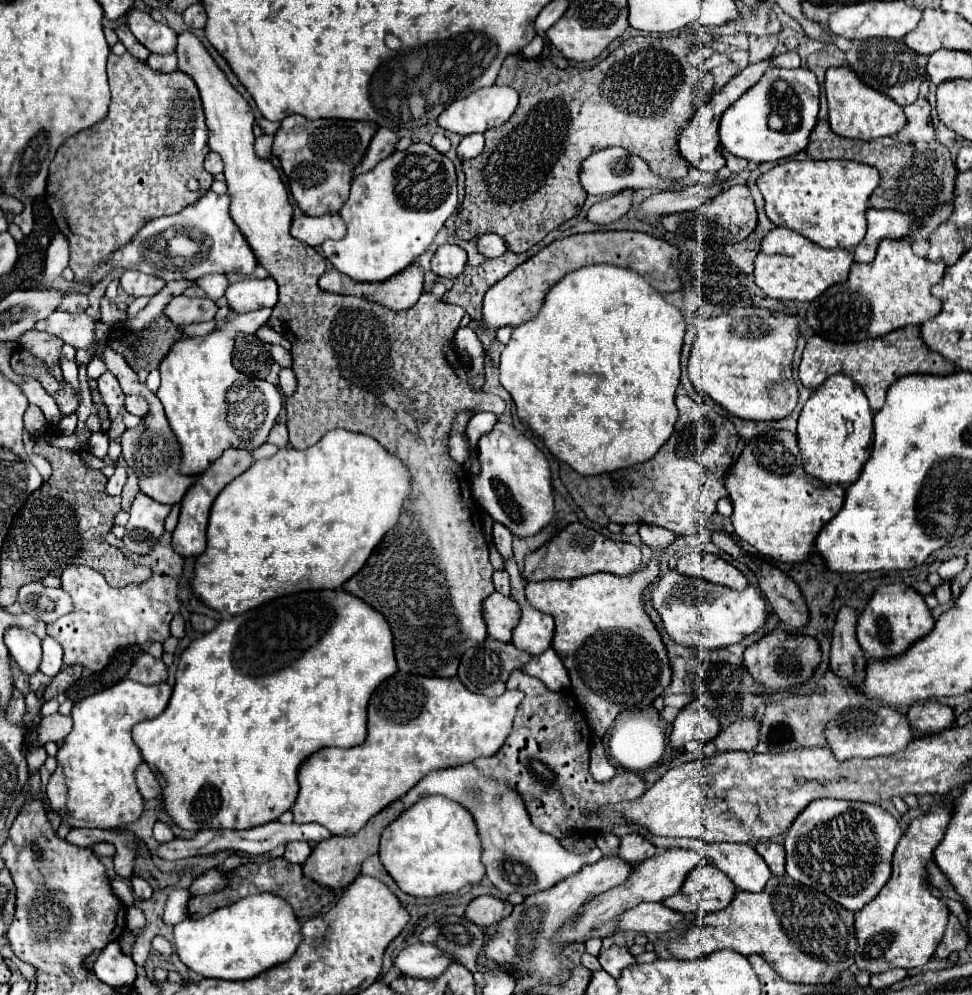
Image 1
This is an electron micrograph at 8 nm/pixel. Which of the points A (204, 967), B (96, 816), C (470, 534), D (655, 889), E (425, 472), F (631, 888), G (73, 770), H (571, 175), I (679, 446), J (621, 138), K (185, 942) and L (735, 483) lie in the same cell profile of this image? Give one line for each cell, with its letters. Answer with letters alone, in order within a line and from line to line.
A K
B G
C E
D F
H J
I
L

